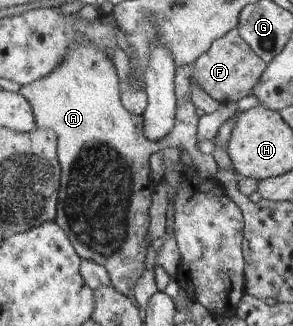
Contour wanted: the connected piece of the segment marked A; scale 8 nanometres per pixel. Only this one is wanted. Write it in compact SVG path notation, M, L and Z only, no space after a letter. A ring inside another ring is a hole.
M90 41L72 43L66 51L64 61L48 76L26 86L19 93L31 102L36 123L48 127L58 134L59 164L64 165L64 189L60 195L59 211L55 221L71 238L76 253L81 258L103 265L108 272L111 285L134 299L134 285L144 269L146 247L142 247L148 225L150 225L150 203L152 203L152 181L148 159L160 150L159 142L153 142L142 133L142 116L124 109L120 100L120 84L112 58L98 45Z

